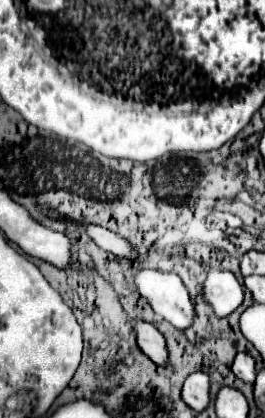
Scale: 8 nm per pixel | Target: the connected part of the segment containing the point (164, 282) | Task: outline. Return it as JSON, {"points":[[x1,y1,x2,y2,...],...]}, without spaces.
{"points":[[142,269,136,275,136,287,152,305,154,313,170,321,176,329,188,329,192,325,196,317,194,301,178,275]]}

